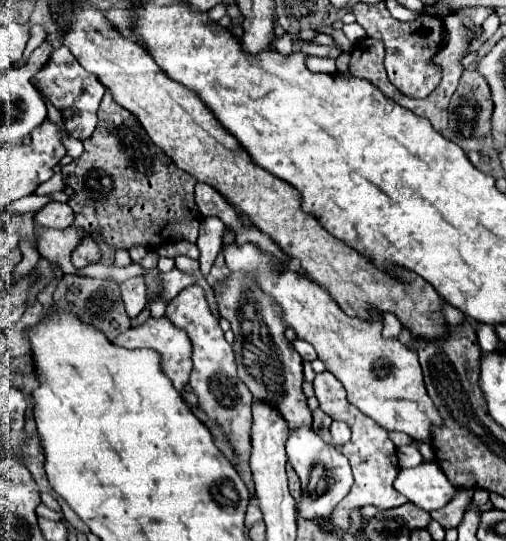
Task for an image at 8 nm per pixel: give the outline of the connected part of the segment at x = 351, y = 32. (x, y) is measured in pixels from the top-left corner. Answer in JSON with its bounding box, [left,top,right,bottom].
[342,22,367,44]

